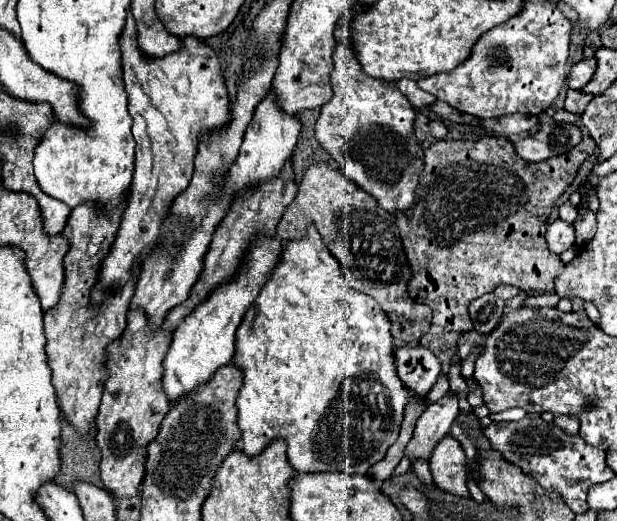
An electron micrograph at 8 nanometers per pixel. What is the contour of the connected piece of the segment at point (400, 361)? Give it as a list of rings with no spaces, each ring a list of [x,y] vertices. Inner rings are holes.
[[[401,345],[395,349],[393,357],[399,379],[415,395],[425,395],[435,385],[441,373],[441,363],[427,347]]]

